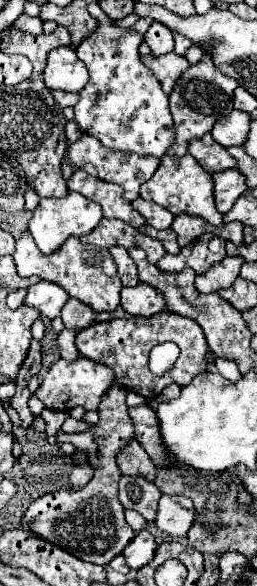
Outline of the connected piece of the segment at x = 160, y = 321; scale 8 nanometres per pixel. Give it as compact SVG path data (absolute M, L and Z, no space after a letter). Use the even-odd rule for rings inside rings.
M163 311L151 319L129 317L129 319L109 319L103 323L95 323L95 325L89 325L87 329L83 329L77 335L75 343L83 357L111 367L115 373L115 379L121 385L125 385L129 391L143 395L145 399L153 399L153 395L159 395L169 383L177 383L183 387L183 385L191 383L191 379L195 375L207 371L209 345L203 337L203 329L199 329L199 325L195 325L195 321L177 317L175 313ZM163 341L177 343L181 349L181 355L179 355L177 363L165 375L153 375L147 367L149 351Z

